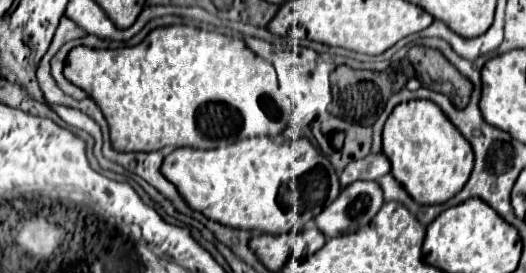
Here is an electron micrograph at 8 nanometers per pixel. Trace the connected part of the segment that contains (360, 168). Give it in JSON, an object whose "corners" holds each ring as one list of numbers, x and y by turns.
{"corners":[[368,154,362,160,352,160,340,174,340,188,346,188,348,184,356,180,374,180,376,176,384,176,390,172,388,158,384,154]]}

